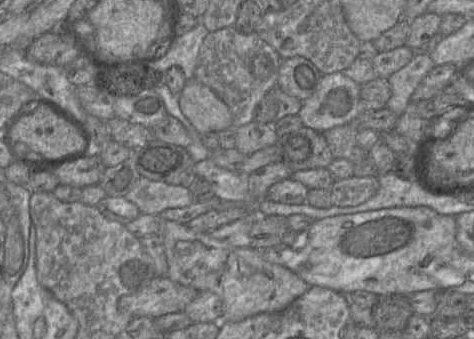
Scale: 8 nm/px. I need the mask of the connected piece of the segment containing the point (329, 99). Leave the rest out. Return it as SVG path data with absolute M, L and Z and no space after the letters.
M343 72L324 74L316 91L306 100L302 101L302 107L298 112L303 125L319 132L325 132L333 127L355 122L360 114L360 87Z

